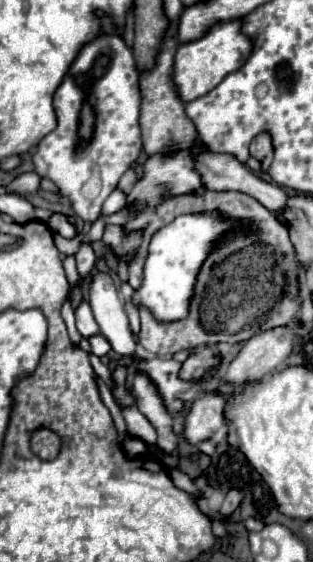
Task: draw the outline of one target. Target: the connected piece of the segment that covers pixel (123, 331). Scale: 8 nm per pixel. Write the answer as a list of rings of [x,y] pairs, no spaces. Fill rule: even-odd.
[[[98,272],[92,278],[88,286],[88,302],[112,350],[120,356],[132,356],[136,360],[136,340],[124,312],[124,300],[108,274]]]

